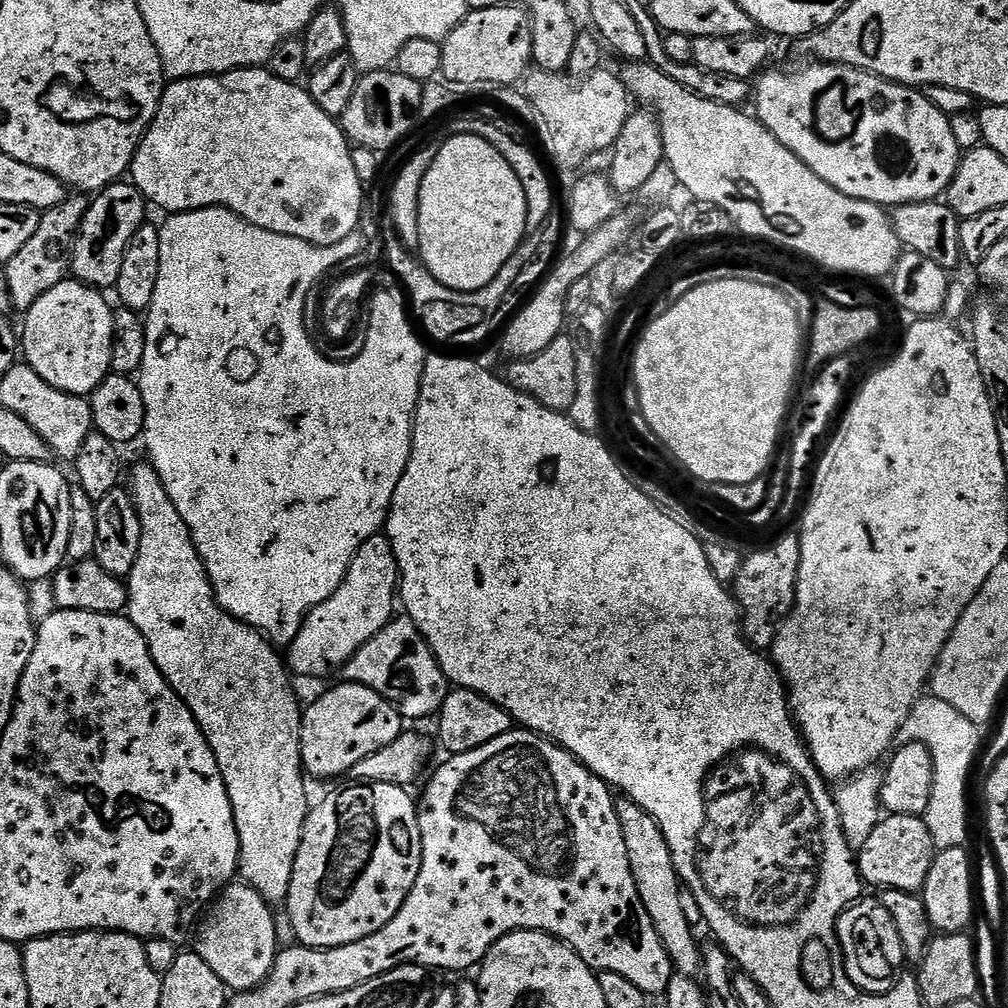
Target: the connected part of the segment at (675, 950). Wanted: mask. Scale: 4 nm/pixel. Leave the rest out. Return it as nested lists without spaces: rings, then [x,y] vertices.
[[[627,798],[616,800],[618,822],[622,826],[622,838],[626,842],[626,855],[630,858],[630,874],[634,874],[634,886],[638,886],[638,898],[654,922],[654,930],[670,958],[673,969],[679,975],[696,978],[702,972],[702,946],[696,942],[694,926],[682,910],[682,881],[676,873],[670,846],[654,818]]]

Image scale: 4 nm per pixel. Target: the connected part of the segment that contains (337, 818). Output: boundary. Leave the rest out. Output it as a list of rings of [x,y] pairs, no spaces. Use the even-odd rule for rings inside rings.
[[[352,782],[349,788],[340,788],[337,792],[329,794],[325,800],[320,800],[311,805],[308,820],[304,824],[304,833],[298,846],[298,854],[294,862],[294,874],[290,882],[288,899],[286,901],[286,912],[293,923],[294,934],[305,948],[337,948],[346,946],[350,942],[358,942],[370,934],[377,933],[382,926],[393,920],[394,915],[405,904],[414,882],[418,878],[418,870],[422,862],[422,838],[420,837],[420,817],[418,815],[418,804],[414,799],[408,797],[409,789],[399,784],[383,784],[382,782]]]

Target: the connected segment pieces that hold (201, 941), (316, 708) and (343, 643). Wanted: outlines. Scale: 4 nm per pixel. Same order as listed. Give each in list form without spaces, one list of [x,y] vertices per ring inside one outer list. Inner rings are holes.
[[[233,882],[223,889],[199,921],[192,940],[193,951],[231,991],[248,992],[264,983],[279,951],[275,913],[267,900],[248,884]]]
[[[340,682],[337,688],[324,692],[312,705],[305,707],[300,721],[300,760],[304,763],[304,771],[309,777],[321,776],[328,780],[331,776],[345,776],[351,773],[362,758],[370,758],[374,750],[382,750],[382,746],[390,746],[394,738],[405,731],[406,724],[400,712],[382,694],[370,690],[361,684]]]
[[[377,534],[366,538],[362,546],[354,554],[354,558],[348,567],[346,578],[334,590],[334,594],[326,602],[319,604],[309,612],[304,624],[298,630],[298,634],[292,639],[292,643],[286,648],[286,663],[297,677],[300,676],[328,676],[332,671],[343,669],[360,647],[374,634],[378,634],[389,624],[398,608],[398,585],[400,582],[400,567],[396,561],[396,555],[392,549],[392,543],[387,535]]]

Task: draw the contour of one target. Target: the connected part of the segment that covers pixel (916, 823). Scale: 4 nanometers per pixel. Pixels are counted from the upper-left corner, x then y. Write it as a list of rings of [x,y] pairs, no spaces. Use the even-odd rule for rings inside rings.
[[[885,815],[873,824],[870,838],[866,838],[866,842],[858,849],[861,881],[865,885],[873,884],[876,890],[893,888],[903,892],[919,893],[926,882],[926,874],[930,874],[932,857],[937,851],[928,823],[923,818]]]

